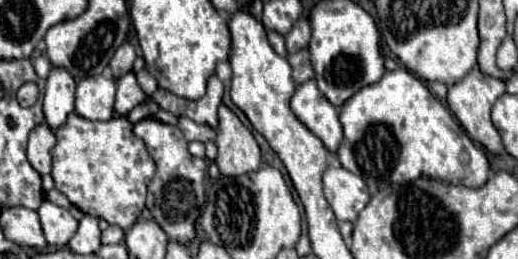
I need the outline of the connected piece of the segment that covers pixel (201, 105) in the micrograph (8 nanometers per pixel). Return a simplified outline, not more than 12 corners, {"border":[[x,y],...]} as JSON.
{"border":[[217,75],[197,101],[179,99],[179,113],[195,123],[217,127],[223,83]]}

